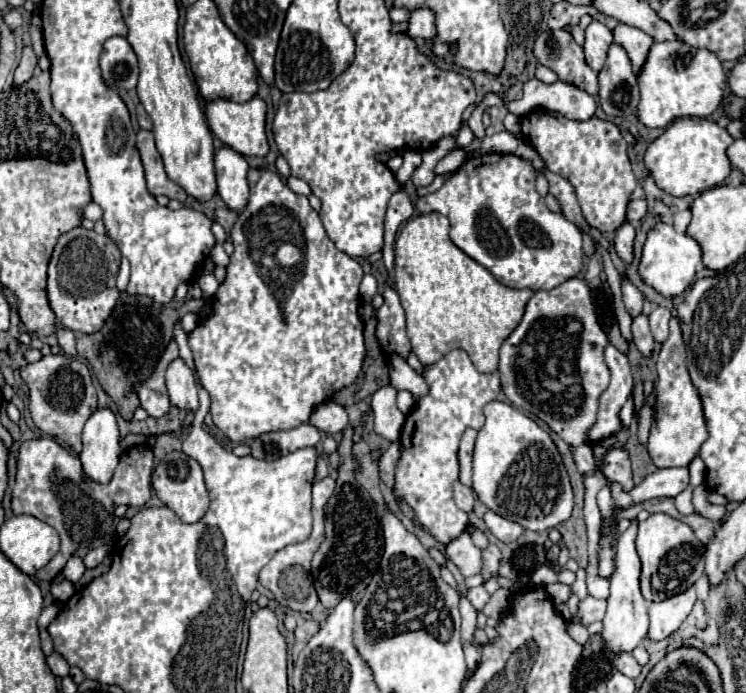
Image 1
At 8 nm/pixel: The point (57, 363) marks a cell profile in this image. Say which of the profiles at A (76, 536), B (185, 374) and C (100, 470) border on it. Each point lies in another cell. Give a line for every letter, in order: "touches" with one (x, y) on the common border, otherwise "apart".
A: touches (70, 451)
B: apart
C: touches (81, 431)

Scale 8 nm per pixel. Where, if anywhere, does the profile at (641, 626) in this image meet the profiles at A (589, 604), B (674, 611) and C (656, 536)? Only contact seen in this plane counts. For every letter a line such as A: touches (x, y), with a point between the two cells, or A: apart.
A: touches (605, 609)
B: touches (648, 619)
C: touches (640, 564)

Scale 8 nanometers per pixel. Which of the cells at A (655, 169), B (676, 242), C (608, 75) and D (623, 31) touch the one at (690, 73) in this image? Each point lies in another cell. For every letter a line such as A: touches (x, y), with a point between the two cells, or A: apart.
A: touches (686, 117)
B: apart
C: touches (638, 91)
D: touches (645, 58)

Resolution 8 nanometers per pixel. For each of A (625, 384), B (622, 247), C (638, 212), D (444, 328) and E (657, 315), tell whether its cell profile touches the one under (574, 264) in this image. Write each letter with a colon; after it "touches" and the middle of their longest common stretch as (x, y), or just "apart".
A: apart
B: apart
C: apart
D: touches (471, 256)
E: apart

